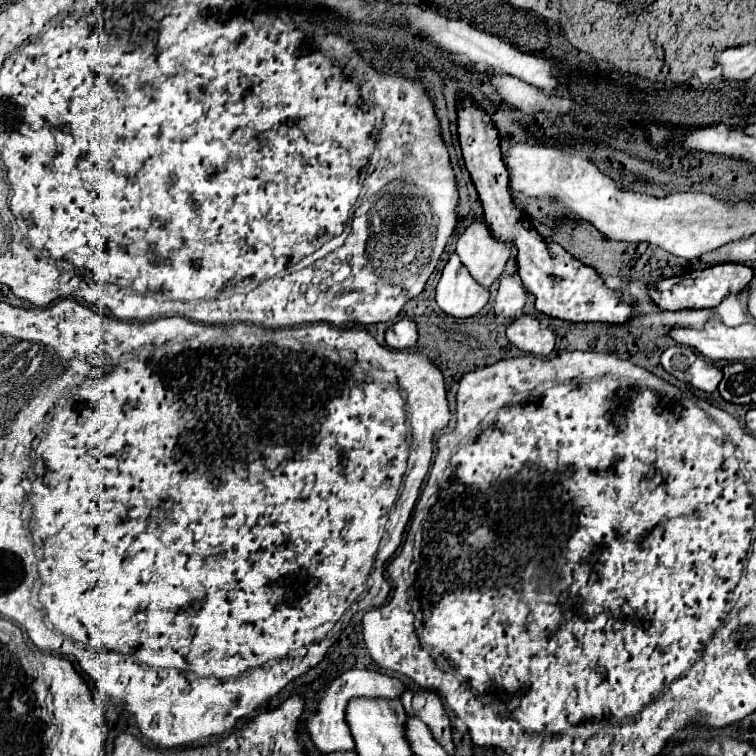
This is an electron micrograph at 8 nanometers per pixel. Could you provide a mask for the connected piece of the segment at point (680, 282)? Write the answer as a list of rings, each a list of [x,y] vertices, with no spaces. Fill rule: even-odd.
[[[722,263],[708,267],[704,271],[692,271],[684,273],[678,277],[662,279],[648,287],[648,297],[652,303],[662,309],[662,311],[682,311],[682,309],[712,309],[718,307],[720,301],[732,293],[732,291],[742,291],[752,279],[752,269],[746,265],[736,265],[736,263]]]

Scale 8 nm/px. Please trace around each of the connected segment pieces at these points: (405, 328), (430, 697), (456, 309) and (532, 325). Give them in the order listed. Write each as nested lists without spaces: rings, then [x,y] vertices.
[[[408,317],[400,319],[398,323],[394,323],[392,327],[386,329],[386,343],[392,349],[414,347],[416,345],[416,339],[418,339],[416,323],[412,319],[408,319]]]
[[[406,689],[400,695],[400,701],[404,705],[406,715],[422,719],[428,729],[432,731],[434,739],[444,747],[448,755],[454,755],[454,743],[452,743],[452,731],[450,731],[450,719],[444,711],[444,705],[440,697],[434,691],[412,691]]]
[[[452,253],[436,287],[438,307],[456,319],[476,315],[488,303],[488,291],[472,279],[468,269]]]
[[[528,313],[518,315],[506,327],[506,337],[520,351],[532,353],[532,355],[542,355],[542,357],[546,357],[546,355],[550,355],[554,351],[554,341],[556,341],[554,331],[540,325],[538,317],[528,315]]]

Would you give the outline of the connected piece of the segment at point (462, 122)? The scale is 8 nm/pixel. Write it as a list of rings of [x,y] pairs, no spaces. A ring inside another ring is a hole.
[[[462,95],[456,103],[458,115],[458,139],[462,147],[462,157],[470,177],[478,189],[480,201],[484,205],[484,219],[492,229],[496,239],[512,241],[518,249],[518,275],[524,287],[536,297],[536,311],[554,319],[572,321],[572,323],[628,323],[634,317],[636,299],[624,297],[622,291],[608,289],[600,275],[590,267],[574,259],[558,243],[546,243],[536,229],[528,223],[530,219],[514,205],[506,167],[502,163],[498,131],[490,115],[478,107],[468,95]],[[556,277],[558,281],[550,281]]]

